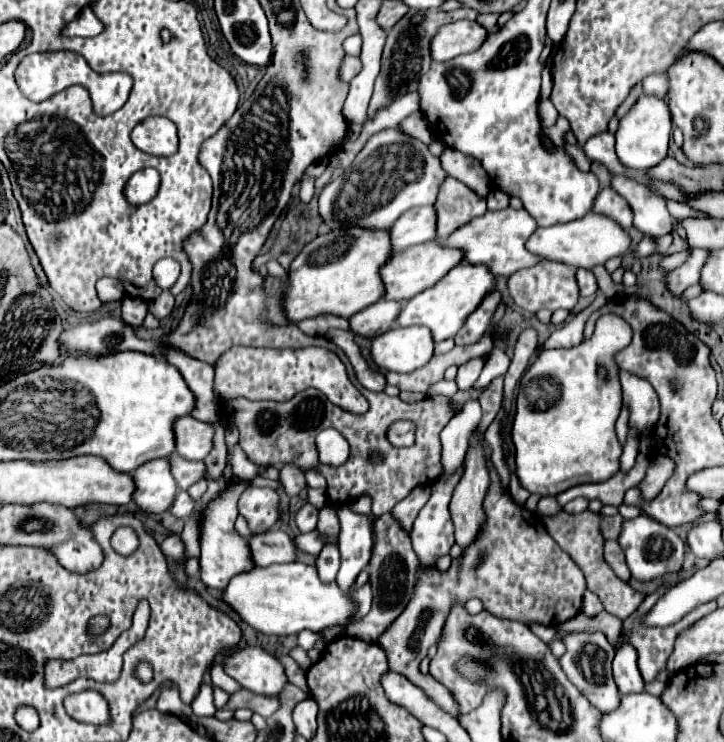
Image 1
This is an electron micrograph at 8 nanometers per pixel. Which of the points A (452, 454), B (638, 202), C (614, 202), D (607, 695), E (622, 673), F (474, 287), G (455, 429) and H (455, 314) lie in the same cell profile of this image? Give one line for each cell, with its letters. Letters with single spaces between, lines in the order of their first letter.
A G
B
C
D
E
F H

